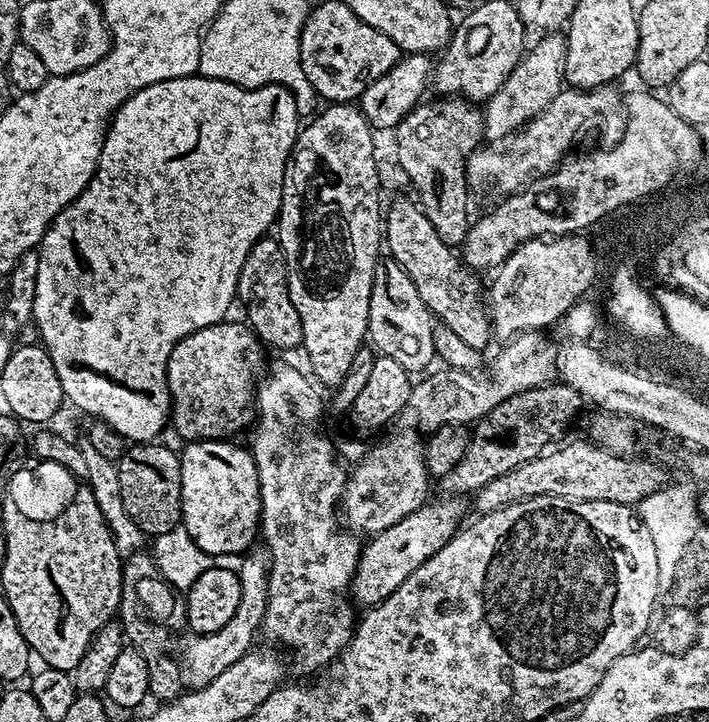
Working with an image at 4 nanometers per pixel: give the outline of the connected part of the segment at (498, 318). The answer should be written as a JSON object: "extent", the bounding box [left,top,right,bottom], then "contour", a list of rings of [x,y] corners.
{"extent":[486,234,593,341],"contour":[[[573,234],[563,235],[563,243],[557,243],[553,238],[527,240],[518,244],[503,264],[495,269],[496,277],[492,280],[492,293],[489,291],[486,296],[486,312],[490,317],[491,331],[497,337],[500,335],[501,341],[511,339],[518,332],[547,330],[552,323],[562,321],[572,305],[585,295],[583,292],[593,285],[588,269],[584,265],[589,249],[583,238],[583,235]]]}

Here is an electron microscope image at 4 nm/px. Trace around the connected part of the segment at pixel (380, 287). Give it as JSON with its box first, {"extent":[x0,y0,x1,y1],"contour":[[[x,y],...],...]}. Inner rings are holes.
{"extent":[367,258,437,374],"contour":[[[384,258],[379,261],[374,270],[374,282],[370,290],[370,318],[368,319],[367,343],[379,355],[386,358],[394,358],[394,362],[401,364],[409,374],[417,374],[423,368],[425,370],[433,367],[432,360],[437,359],[434,346],[434,334],[436,327],[432,312],[427,308],[422,297],[418,294],[418,289],[411,281],[410,275],[394,259]]]}

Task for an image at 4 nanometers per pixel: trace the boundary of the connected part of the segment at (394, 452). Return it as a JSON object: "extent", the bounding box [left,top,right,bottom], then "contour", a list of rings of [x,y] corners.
{"extent":[342,430,430,534],"contour":[[[396,430],[393,436],[369,447],[351,469],[342,497],[342,524],[353,534],[375,534],[402,522],[406,514],[414,514],[429,499],[430,477],[424,461],[425,441],[415,430]]]}

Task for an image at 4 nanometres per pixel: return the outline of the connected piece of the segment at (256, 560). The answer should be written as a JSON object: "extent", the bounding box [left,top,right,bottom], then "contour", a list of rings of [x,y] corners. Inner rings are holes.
{"extent":[179,555,268,689],"contour":[[[249,555],[247,557],[249,560],[238,568],[242,586],[242,602],[234,618],[230,618],[230,622],[226,622],[226,626],[222,626],[222,630],[214,634],[185,635],[184,645],[181,648],[179,645],[180,678],[189,689],[204,688],[210,682],[214,682],[214,678],[218,678],[222,670],[230,670],[230,666],[234,666],[238,658],[242,658],[250,651],[253,647],[252,639],[261,631],[268,601],[268,561],[263,555],[251,556]]]}

